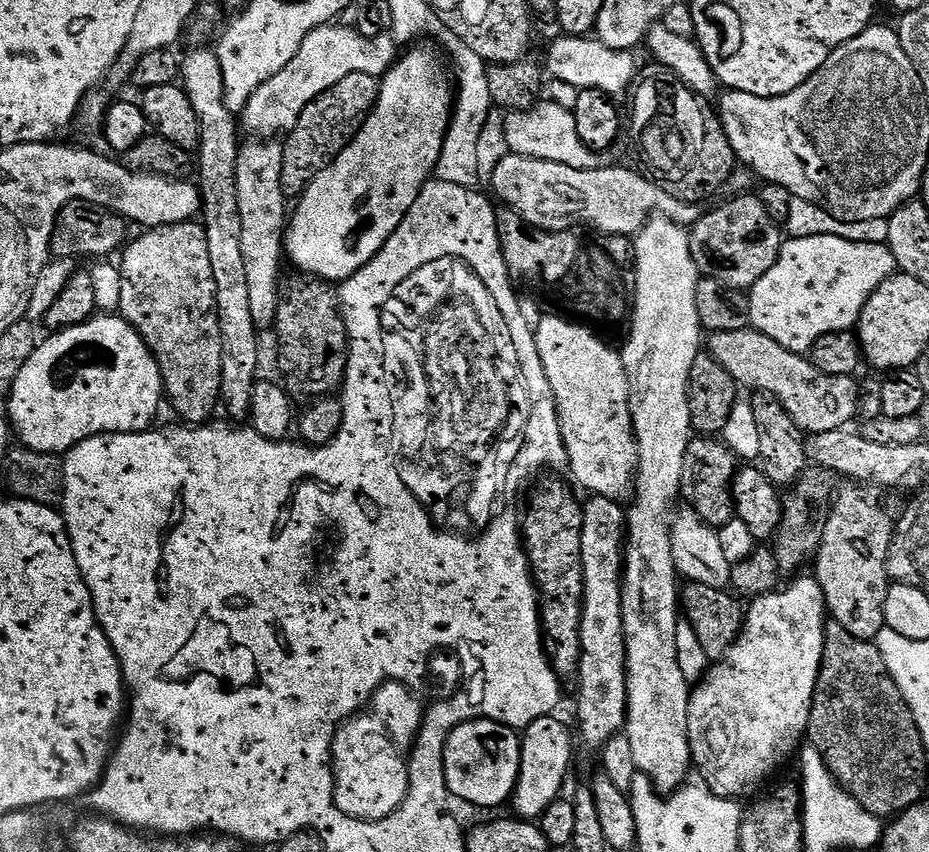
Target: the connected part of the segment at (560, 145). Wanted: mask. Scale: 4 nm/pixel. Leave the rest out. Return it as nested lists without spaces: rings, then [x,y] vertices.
[[[542,100],[526,111],[508,112],[504,120],[507,146],[513,155],[559,162],[574,169],[601,167],[601,155],[589,149],[578,137],[571,109],[558,106],[549,100]]]

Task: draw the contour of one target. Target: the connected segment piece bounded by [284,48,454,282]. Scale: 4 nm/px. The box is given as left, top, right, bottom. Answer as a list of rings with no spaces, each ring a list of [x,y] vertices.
[[[416,48],[413,52],[406,53],[405,56],[403,53],[397,59],[393,67],[380,80],[380,97],[376,99],[372,113],[365,118],[360,132],[346,146],[346,150],[342,150],[342,154],[338,154],[335,162],[326,170],[322,170],[322,174],[318,174],[318,178],[314,178],[314,182],[310,182],[308,189],[299,197],[300,205],[297,206],[296,213],[293,216],[291,213],[290,219],[286,224],[284,252],[287,259],[288,256],[292,259],[294,267],[301,268],[304,271],[301,273],[329,282],[343,282],[350,279],[352,275],[357,274],[358,270],[362,270],[380,253],[382,246],[386,246],[386,242],[394,234],[394,230],[398,230],[402,218],[406,218],[410,206],[414,206],[414,202],[418,198],[420,191],[423,190],[424,185],[428,183],[430,177],[435,173],[436,164],[439,161],[439,156],[442,154],[444,136],[448,132],[449,119],[453,113],[454,105],[454,84],[450,79],[449,69],[447,68],[447,72],[444,69],[443,62],[440,61],[441,53],[437,52],[431,52],[428,48]]]

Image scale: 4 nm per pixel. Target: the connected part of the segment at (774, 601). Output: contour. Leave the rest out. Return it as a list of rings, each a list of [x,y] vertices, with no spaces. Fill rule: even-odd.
[[[800,574],[789,588],[781,587],[775,592],[768,592],[765,596],[757,596],[747,605],[744,614],[744,629],[740,635],[726,650],[726,654],[720,657],[704,673],[702,679],[691,689],[688,697],[688,745],[692,751],[692,764],[700,779],[712,788],[715,796],[721,796],[724,800],[736,800],[740,796],[751,797],[756,787],[771,774],[775,768],[780,768],[788,759],[797,755],[802,741],[805,739],[808,723],[810,722],[810,710],[812,699],[818,695],[818,685],[822,680],[822,665],[826,659],[826,609],[824,607],[824,595],[815,575]]]

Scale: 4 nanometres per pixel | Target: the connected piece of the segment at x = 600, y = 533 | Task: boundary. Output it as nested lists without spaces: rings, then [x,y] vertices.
[[[589,495],[582,507],[582,574],[584,599],[580,601],[580,665],[576,684],[578,740],[588,748],[603,749],[610,737],[625,727],[628,719],[626,656],[620,581],[624,564],[626,512],[620,500]]]

